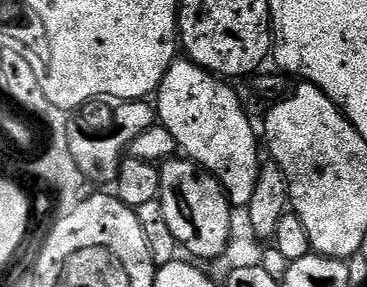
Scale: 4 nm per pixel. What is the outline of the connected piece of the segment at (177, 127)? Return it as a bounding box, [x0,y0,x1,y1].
[154,58,262,208]

